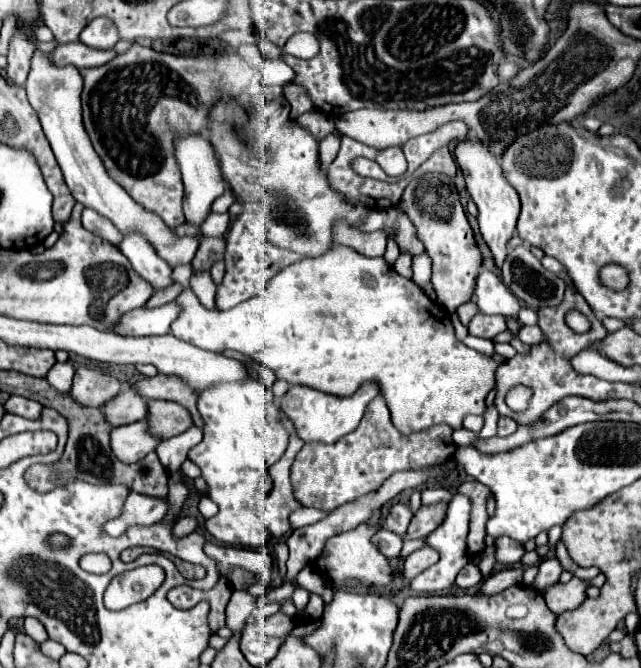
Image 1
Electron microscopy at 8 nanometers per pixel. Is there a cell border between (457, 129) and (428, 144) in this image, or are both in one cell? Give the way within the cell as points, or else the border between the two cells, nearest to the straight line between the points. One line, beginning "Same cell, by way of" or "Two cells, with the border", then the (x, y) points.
Same cell, by way of (440, 135)

